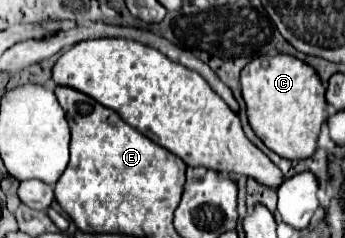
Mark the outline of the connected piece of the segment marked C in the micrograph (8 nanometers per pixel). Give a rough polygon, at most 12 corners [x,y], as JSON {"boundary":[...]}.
{"boundary":[[281,52],[241,72],[249,124],[287,160],[329,118],[313,66]]}

